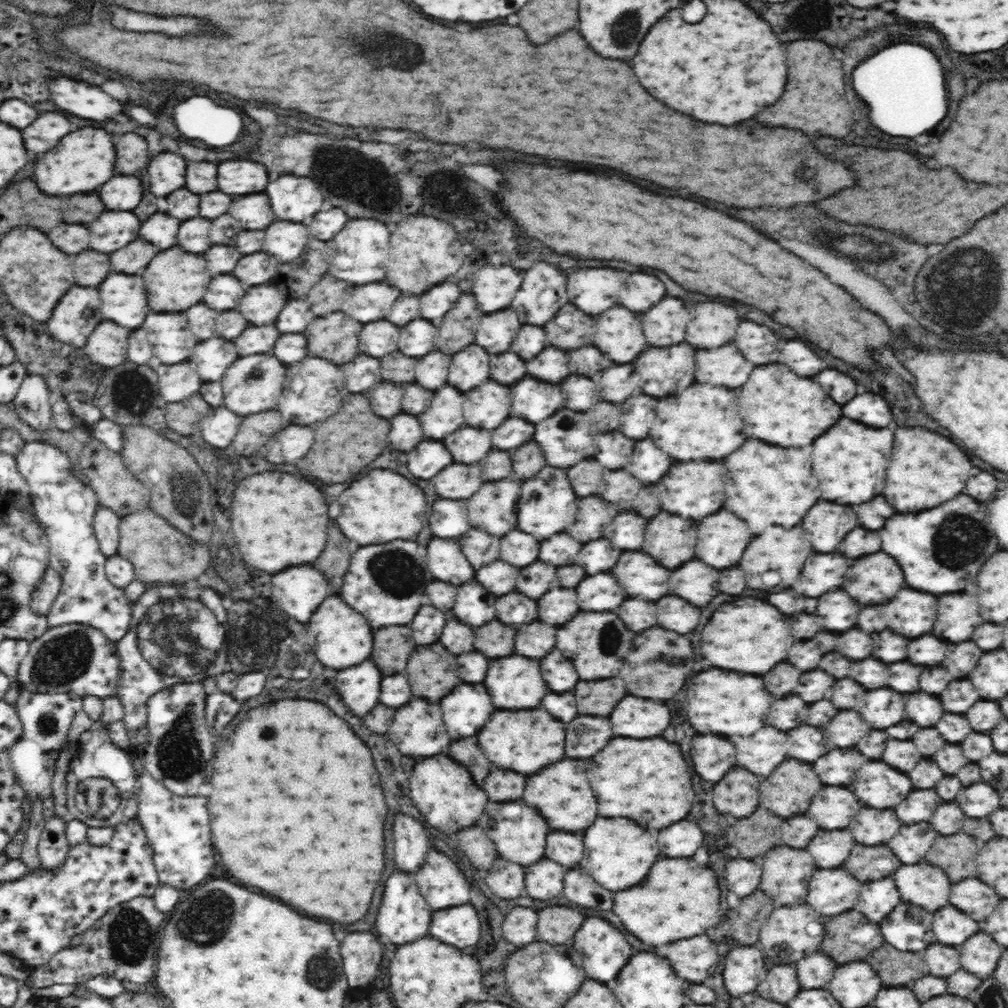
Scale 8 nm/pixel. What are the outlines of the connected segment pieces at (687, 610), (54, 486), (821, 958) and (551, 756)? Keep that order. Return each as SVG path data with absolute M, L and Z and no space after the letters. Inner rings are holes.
M664 596L658 602L658 624L678 634L692 632L700 622L700 610L682 598Z
M36 439L34 443L25 443L14 457L18 472L28 483L28 494L34 513L49 540L49 567L58 572L60 579L63 580L61 590L46 614L48 627L65 626L66 623L84 624L100 630L110 640L118 642L134 626L134 601L126 597L120 588L115 589L106 577L107 559L99 549L99 542L93 529L93 514L96 514L99 505L95 492L72 473L68 455L55 446Z
M812 954L800 962L794 964L798 970L798 980L802 988L822 988L834 978L836 962L830 960L829 956L824 954Z
M546 710L524 712L496 712L478 734L478 744L486 758L498 768L516 770L520 774L534 774L564 758L564 724Z

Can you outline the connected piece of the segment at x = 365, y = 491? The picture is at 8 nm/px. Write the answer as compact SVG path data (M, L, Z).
M372 470L362 480L354 482L346 492L342 492L338 504L342 508L340 516L336 518L340 530L346 538L358 542L360 546L384 544L398 538L408 540L426 524L426 494L422 488L392 470Z

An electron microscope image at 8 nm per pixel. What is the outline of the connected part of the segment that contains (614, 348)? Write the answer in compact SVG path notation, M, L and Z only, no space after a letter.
M612 306L596 316L594 340L606 358L620 364L636 360L646 348L640 318L624 306Z

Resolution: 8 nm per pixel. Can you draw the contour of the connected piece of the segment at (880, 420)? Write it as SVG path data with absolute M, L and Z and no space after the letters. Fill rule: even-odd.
M860 394L844 406L844 416L864 422L866 426L888 426L892 414L888 402L876 394Z

